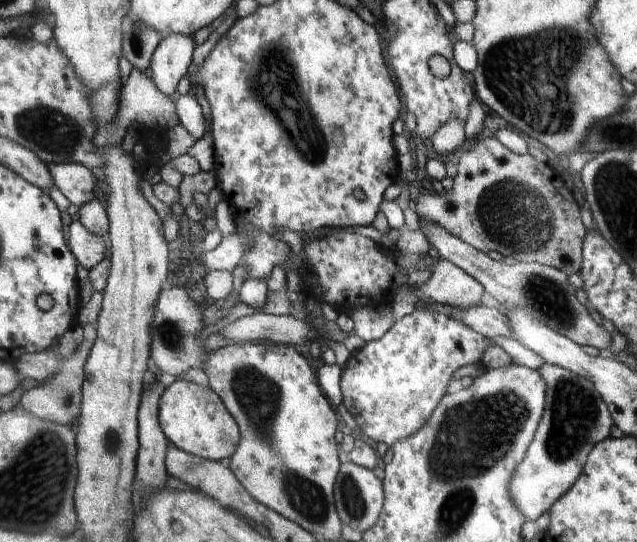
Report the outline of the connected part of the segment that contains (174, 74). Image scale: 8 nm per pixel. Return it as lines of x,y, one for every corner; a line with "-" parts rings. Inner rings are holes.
188,34
167,35
154,50
151,57
151,80
168,97
176,90
178,81
187,75
196,47
194,37

